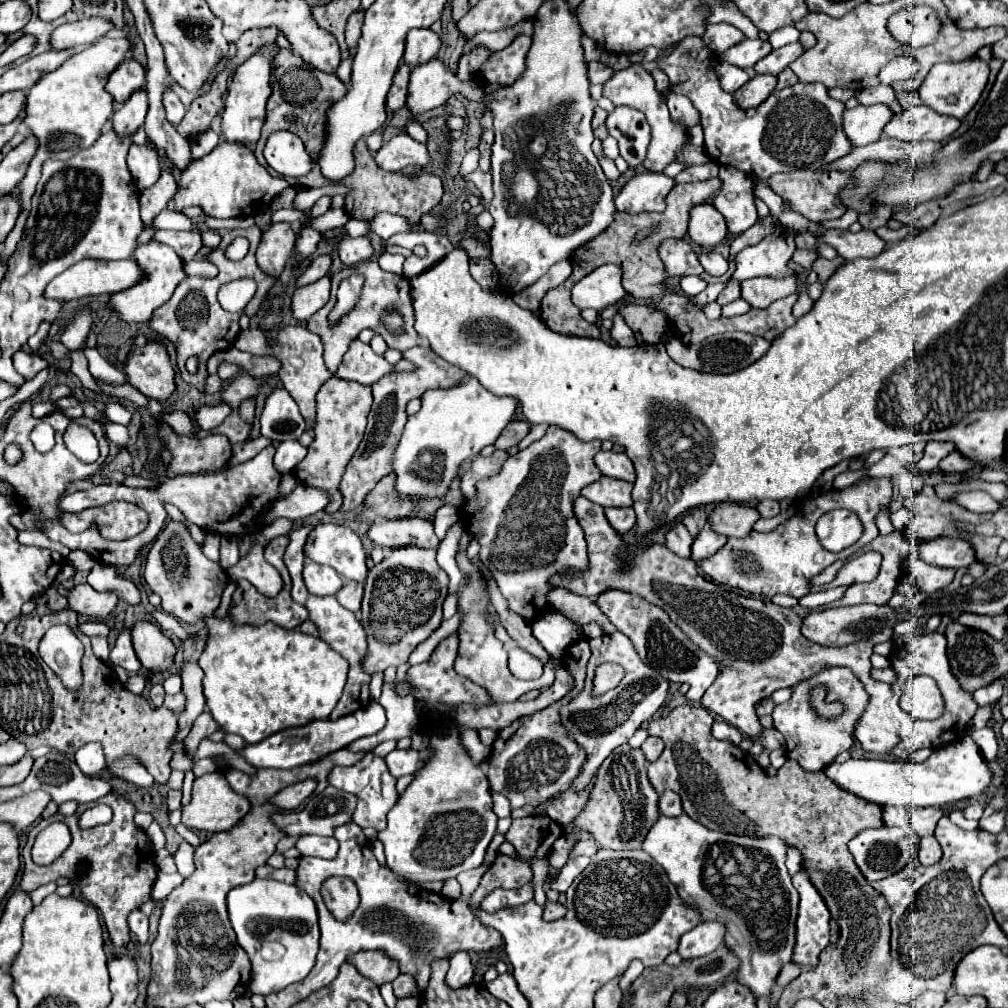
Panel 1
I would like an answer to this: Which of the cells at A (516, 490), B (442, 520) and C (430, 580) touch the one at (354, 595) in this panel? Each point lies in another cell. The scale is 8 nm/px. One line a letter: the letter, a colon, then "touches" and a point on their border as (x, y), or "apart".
A: apart
B: apart
C: touches (362, 596)

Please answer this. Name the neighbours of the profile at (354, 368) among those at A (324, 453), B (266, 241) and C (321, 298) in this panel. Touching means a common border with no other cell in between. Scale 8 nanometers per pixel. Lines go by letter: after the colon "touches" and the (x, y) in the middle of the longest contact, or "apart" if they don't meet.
A: touches (352, 380)
B: apart
C: apart

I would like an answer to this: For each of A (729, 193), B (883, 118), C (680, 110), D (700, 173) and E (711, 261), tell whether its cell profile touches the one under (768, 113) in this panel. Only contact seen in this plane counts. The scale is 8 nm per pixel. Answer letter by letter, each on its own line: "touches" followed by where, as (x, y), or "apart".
A: touches (737, 168)
B: touches (843, 129)
C: touches (690, 102)
D: touches (715, 161)
E: apart

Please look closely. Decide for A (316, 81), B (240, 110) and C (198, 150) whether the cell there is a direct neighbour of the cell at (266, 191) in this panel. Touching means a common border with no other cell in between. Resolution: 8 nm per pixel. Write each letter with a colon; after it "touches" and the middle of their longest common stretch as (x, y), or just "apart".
A: touches (261, 164)
B: touches (238, 142)
C: touches (206, 154)

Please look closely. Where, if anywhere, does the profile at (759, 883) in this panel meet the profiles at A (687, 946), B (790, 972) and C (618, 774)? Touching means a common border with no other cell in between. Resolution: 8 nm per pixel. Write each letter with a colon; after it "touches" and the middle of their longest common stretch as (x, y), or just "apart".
A: touches (721, 925)
B: touches (778, 973)
C: touches (648, 831)

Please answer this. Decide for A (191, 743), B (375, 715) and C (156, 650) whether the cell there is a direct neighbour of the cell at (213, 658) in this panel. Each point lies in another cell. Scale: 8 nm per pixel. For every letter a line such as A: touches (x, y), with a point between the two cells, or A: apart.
A: touches (214, 720)
B: touches (287, 728)
C: apart

